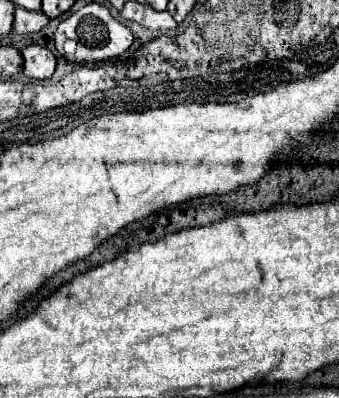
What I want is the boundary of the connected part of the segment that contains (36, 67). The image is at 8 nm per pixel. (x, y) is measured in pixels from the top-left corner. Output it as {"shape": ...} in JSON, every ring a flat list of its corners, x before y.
{"shape":[[29,45,21,49,23,55,23,73,29,79,49,79,55,71,55,55,41,45]]}

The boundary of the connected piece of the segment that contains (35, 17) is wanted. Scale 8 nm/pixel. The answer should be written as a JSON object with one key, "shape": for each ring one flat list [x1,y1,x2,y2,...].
{"shape":[[15,7,15,21,13,21,13,31,19,35,25,33,37,33,49,23,47,15,41,11,27,11,21,7]]}

